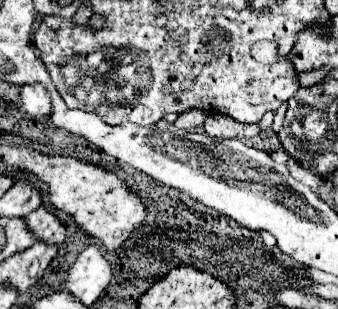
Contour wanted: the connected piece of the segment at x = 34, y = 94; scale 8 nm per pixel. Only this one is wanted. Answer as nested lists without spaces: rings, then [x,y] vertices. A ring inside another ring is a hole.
[[[40,84],[22,86],[20,102],[22,102],[22,108],[30,116],[48,116],[48,112],[50,112],[50,100],[48,100],[48,96],[44,96],[44,88],[40,88]]]

